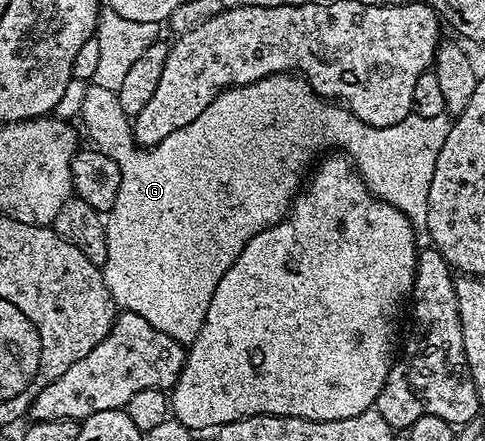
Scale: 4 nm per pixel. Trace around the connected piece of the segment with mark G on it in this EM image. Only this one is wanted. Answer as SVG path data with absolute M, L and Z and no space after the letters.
M293 72L274 73L271 77L265 77L251 85L236 85L222 90L218 98L207 109L200 111L200 115L196 115L196 119L192 123L188 123L188 127L180 127L159 145L149 146L145 148L142 155L130 158L128 166L122 173L122 186L120 191L116 191L116 203L112 203L110 212L105 218L108 259L100 266L104 275L104 283L112 295L115 306L119 310L135 313L148 319L148 323L152 323L152 327L156 327L156 331L164 331L164 335L168 335L174 341L179 341L184 347L189 347L200 335L200 327L204 327L204 315L208 315L208 303L212 303L216 283L220 283L220 279L224 279L224 271L228 271L228 267L232 267L232 263L236 263L236 259L240 255L240 251L244 251L248 239L252 239L260 231L270 228L289 214L290 206L294 204L294 198L300 192L300 186L307 180L308 170L315 164L316 158L323 151L341 151L349 157L371 193L399 209L410 220L415 238L425 238L428 234L428 187L432 187L432 171L436 171L436 159L440 155L440 147L444 147L444 139L448 139L451 124L451 118L446 115L440 117L411 115L392 127L372 127L368 123L356 119L356 115L341 104L319 97L305 77L295 75Z

